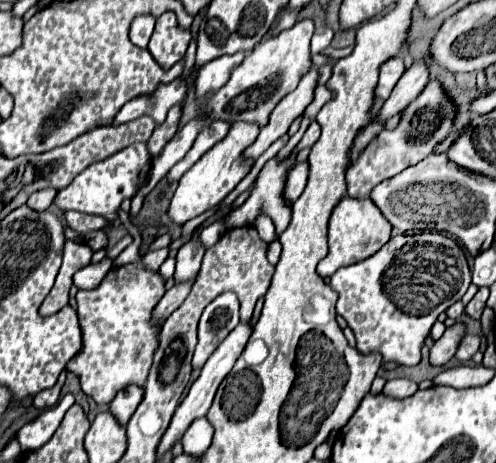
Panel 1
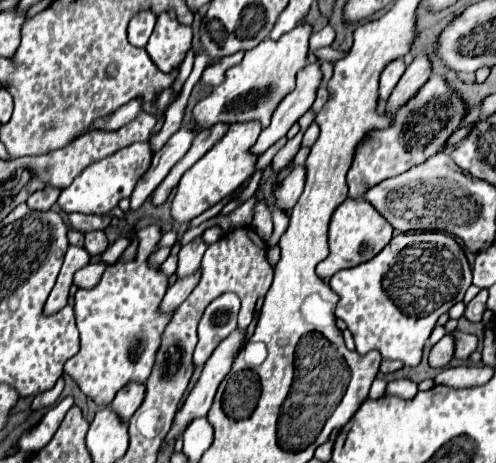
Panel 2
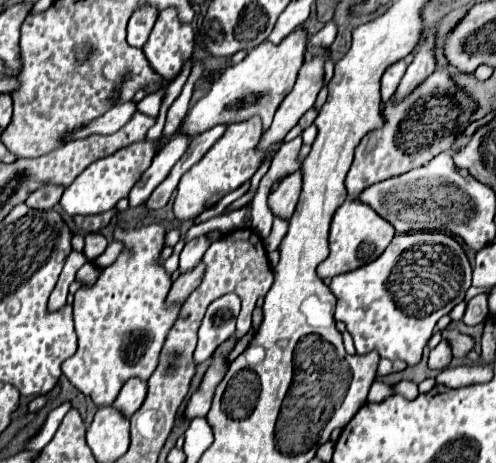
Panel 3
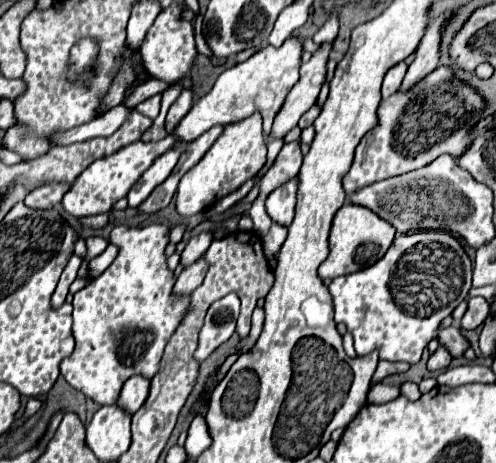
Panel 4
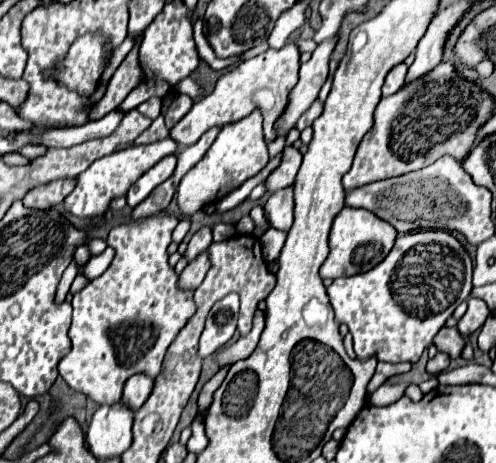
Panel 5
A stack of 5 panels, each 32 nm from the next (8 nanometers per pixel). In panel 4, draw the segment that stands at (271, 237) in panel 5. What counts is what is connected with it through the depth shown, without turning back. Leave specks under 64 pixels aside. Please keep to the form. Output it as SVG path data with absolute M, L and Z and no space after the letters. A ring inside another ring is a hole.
M272 224L272 228L268 230L266 236L262 236L262 248L264 248L264 256L270 260L272 256L278 254L280 246L286 240L286 228L280 228L276 224Z

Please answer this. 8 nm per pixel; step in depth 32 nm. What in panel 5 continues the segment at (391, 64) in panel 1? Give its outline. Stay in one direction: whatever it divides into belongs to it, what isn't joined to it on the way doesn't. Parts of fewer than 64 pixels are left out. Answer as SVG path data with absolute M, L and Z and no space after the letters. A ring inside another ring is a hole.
M396 64L386 76L386 82L384 82L384 88L382 88L382 96L392 96L394 92L398 92L404 86L406 72L408 72L406 64Z

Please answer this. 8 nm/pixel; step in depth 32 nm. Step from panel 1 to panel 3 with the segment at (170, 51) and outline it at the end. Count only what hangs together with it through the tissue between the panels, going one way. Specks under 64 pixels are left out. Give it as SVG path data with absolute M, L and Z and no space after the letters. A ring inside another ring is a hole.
M174 6L162 10L142 46L150 68L164 80L172 82L194 54L194 30L178 20Z

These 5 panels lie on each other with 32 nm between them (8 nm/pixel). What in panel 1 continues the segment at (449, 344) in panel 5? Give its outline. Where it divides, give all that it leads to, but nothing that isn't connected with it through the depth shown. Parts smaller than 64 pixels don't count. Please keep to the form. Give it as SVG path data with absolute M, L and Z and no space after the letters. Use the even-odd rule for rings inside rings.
M464 334L460 344L458 344L458 350L456 350L456 358L460 362L468 362L472 358L474 352L478 352L478 346L480 346L480 338L474 336L474 334Z

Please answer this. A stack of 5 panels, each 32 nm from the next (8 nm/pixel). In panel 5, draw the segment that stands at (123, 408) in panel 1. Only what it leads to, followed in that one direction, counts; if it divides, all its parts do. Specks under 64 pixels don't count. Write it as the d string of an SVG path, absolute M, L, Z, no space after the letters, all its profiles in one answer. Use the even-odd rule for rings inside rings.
M136 374L128 380L128 384L124 386L124 394L122 400L124 404L128 404L132 410L138 410L150 396L154 388L154 378L150 378L148 374Z

